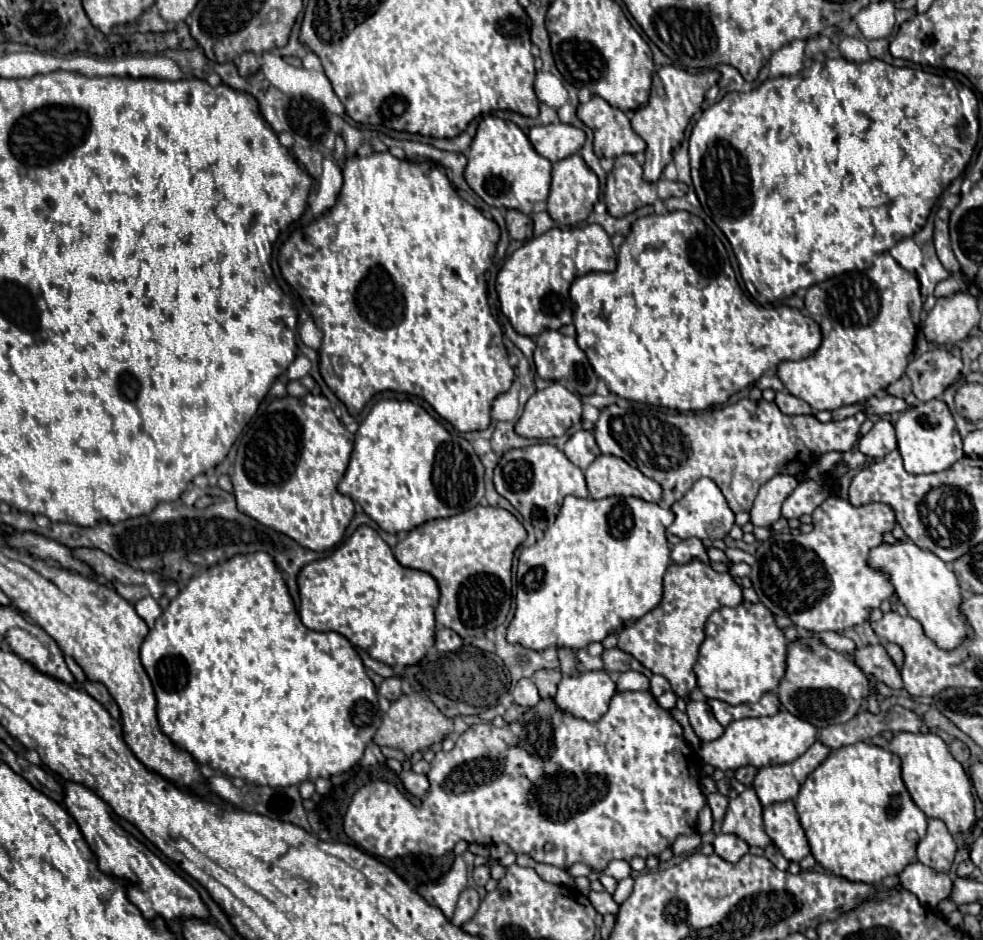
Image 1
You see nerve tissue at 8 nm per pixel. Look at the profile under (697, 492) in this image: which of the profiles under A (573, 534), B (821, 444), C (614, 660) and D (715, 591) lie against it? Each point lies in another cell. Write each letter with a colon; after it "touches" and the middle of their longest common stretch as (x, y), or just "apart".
A: touches (673, 519)
B: touches (716, 485)
C: apart
D: apart

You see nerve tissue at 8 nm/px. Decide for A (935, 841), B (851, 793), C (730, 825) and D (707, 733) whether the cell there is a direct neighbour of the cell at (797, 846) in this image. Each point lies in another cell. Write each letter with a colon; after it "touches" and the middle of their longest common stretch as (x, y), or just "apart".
A: apart
B: touches (802, 827)
C: touches (764, 828)
D: apart

